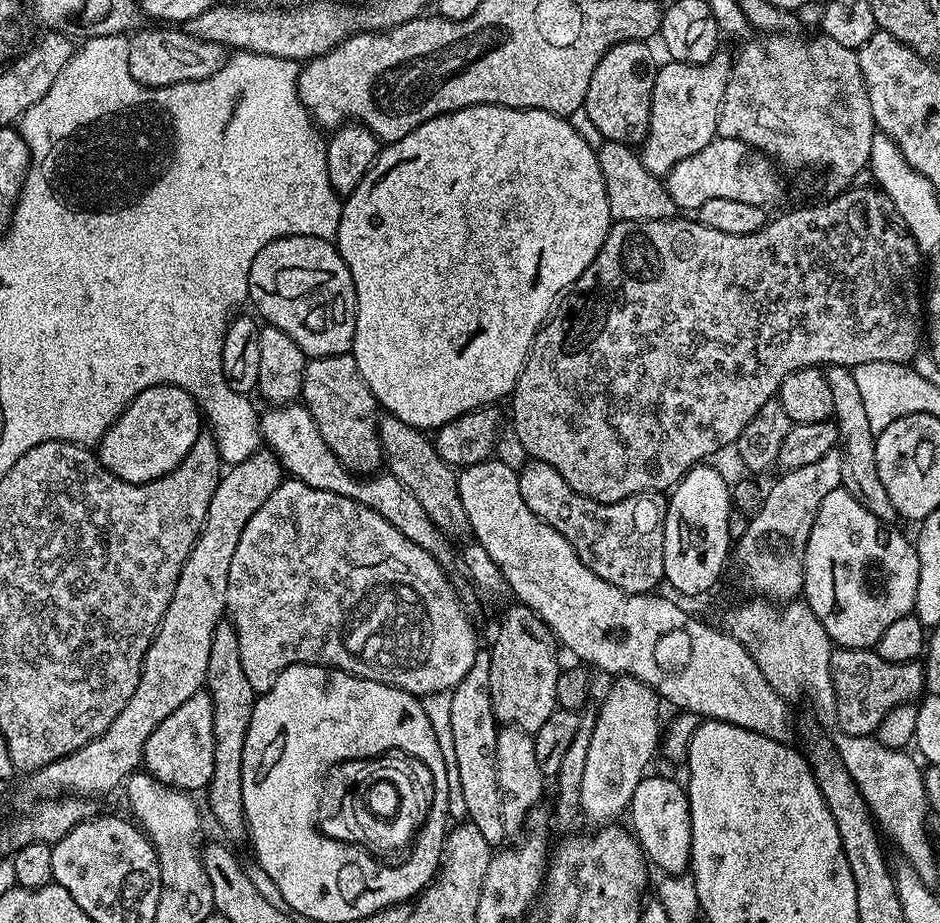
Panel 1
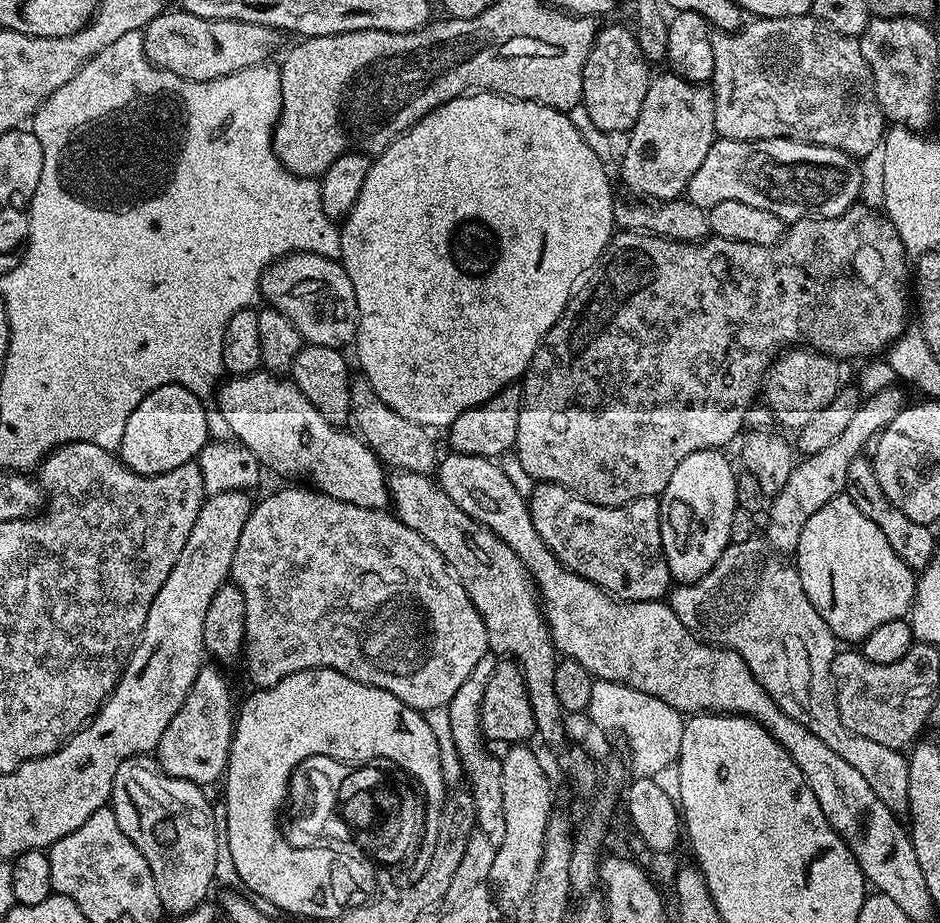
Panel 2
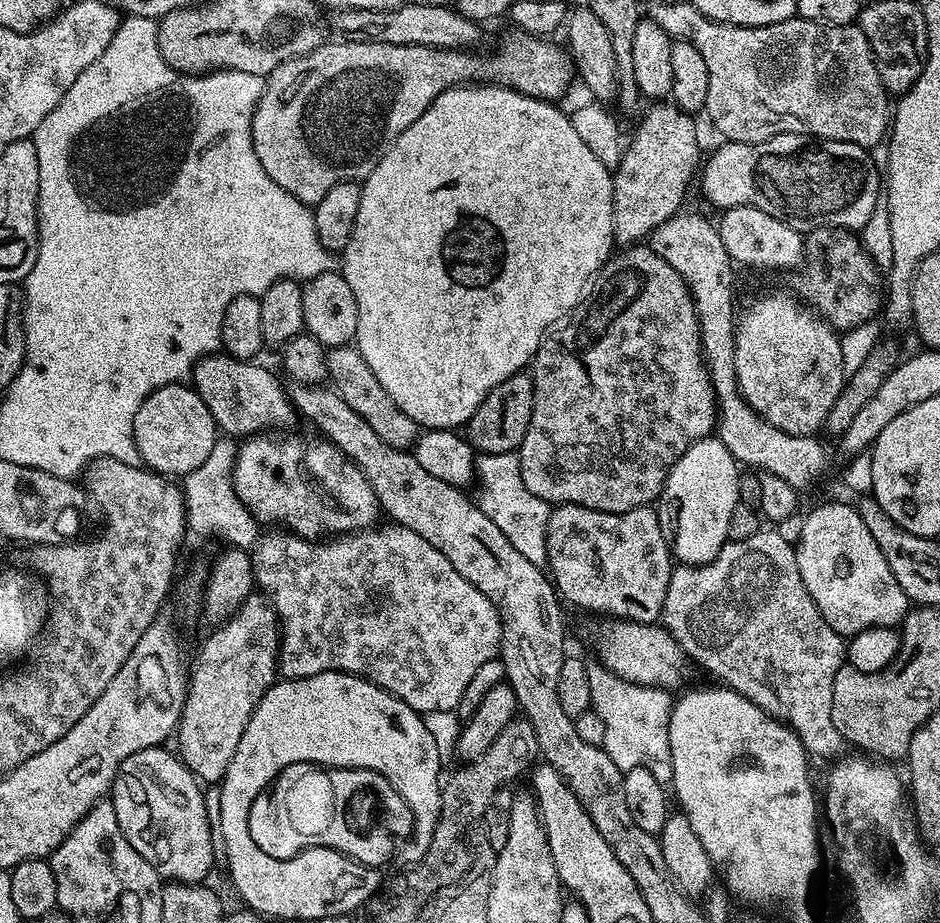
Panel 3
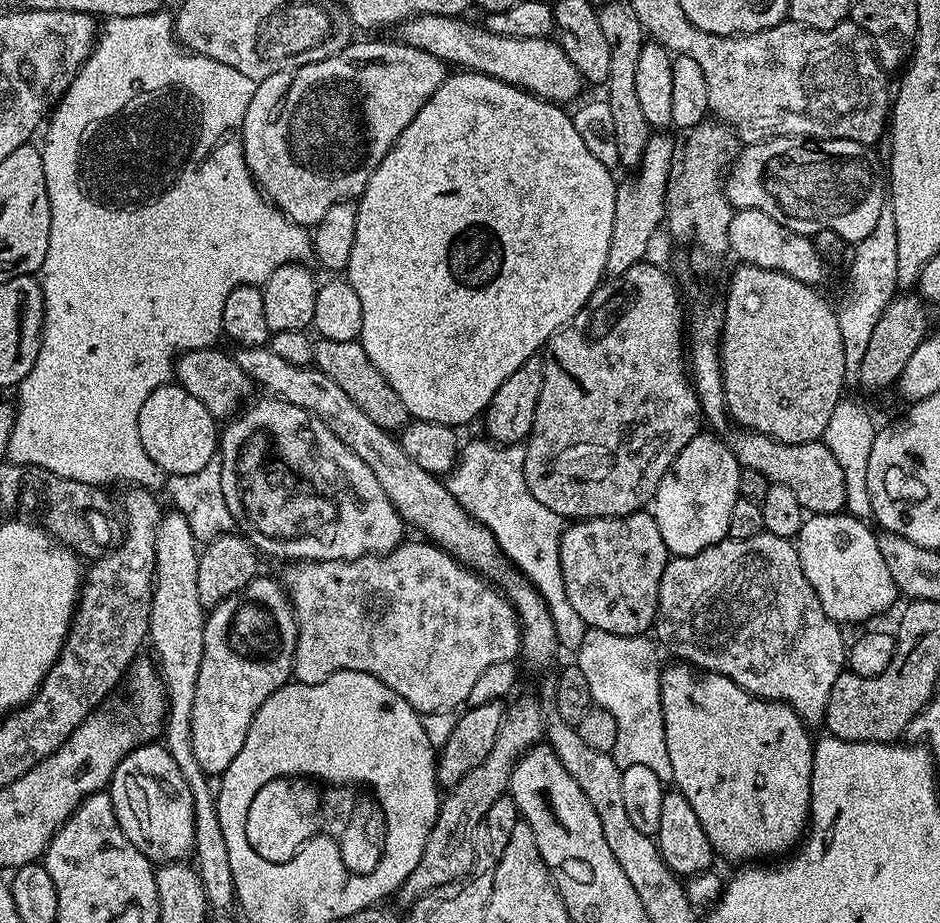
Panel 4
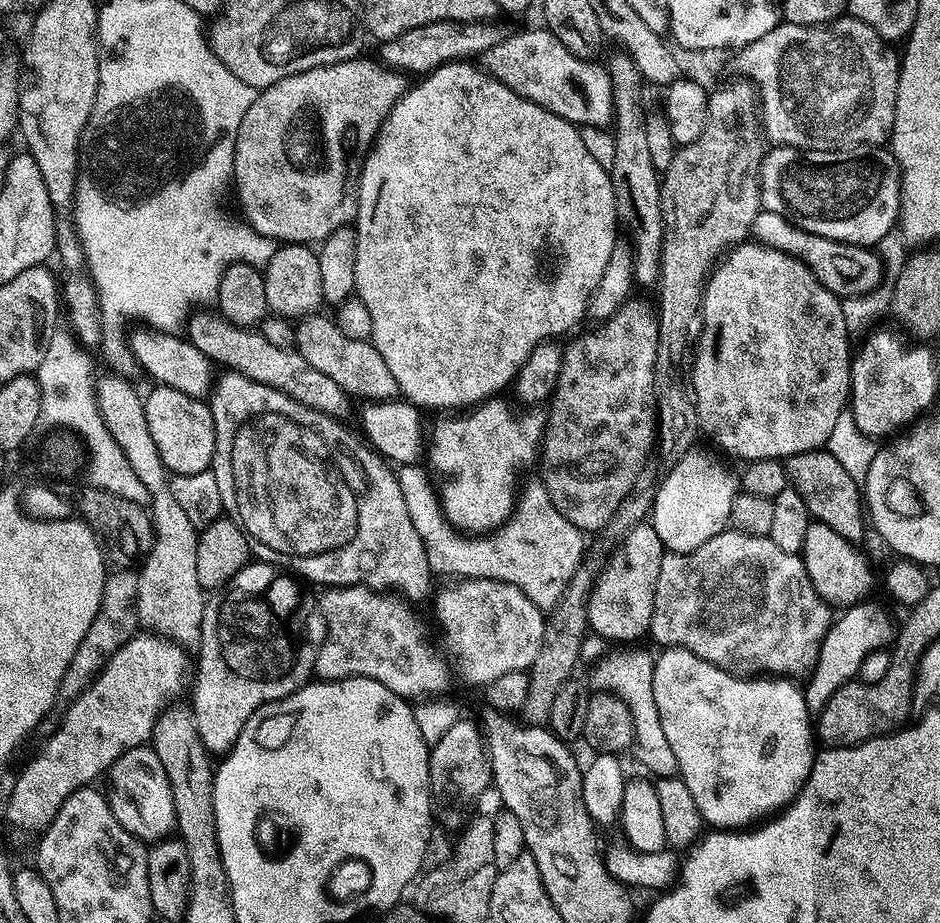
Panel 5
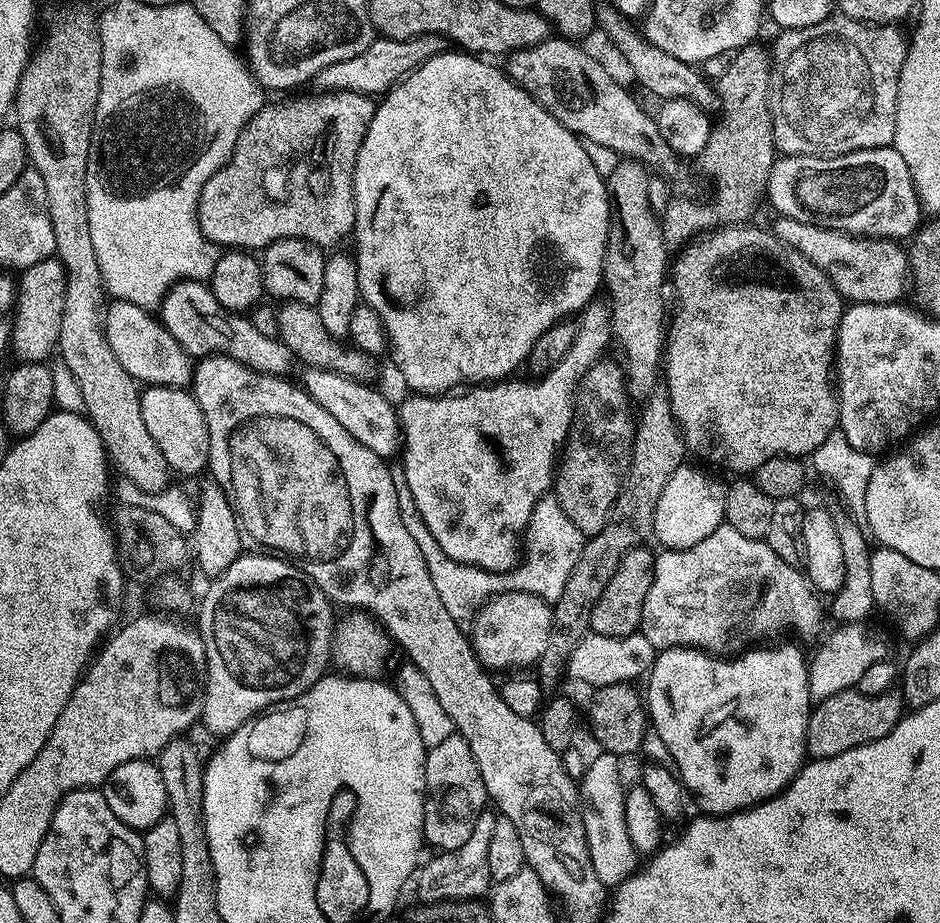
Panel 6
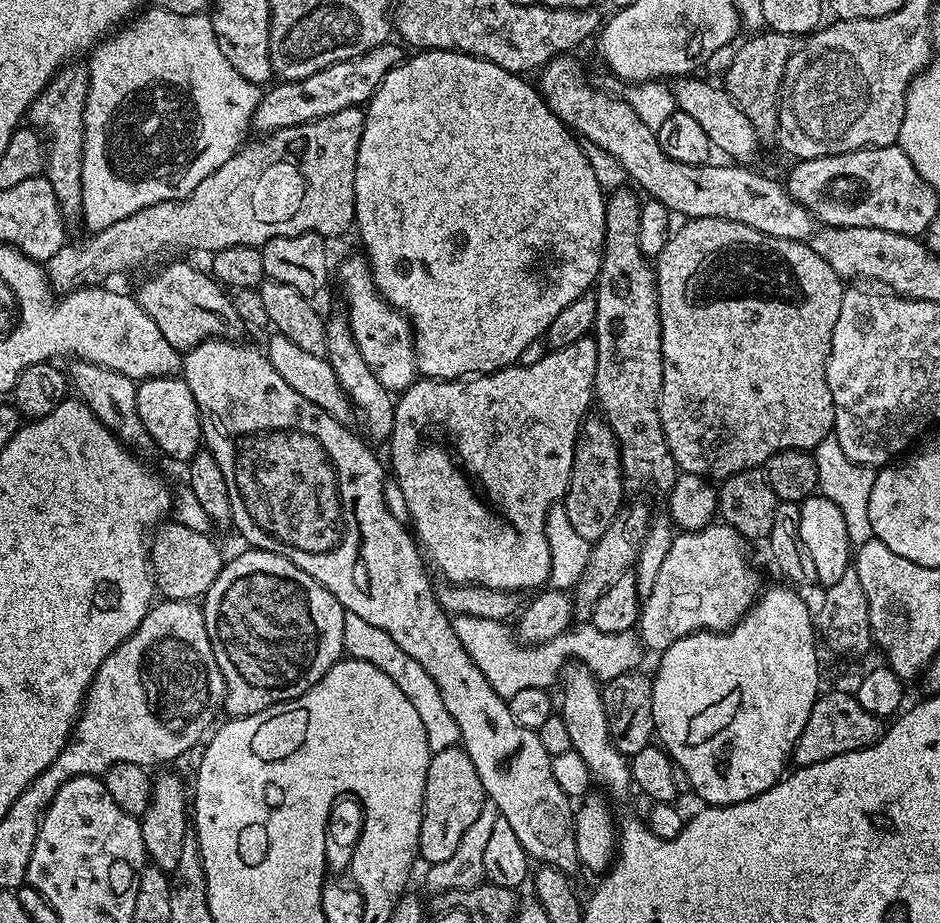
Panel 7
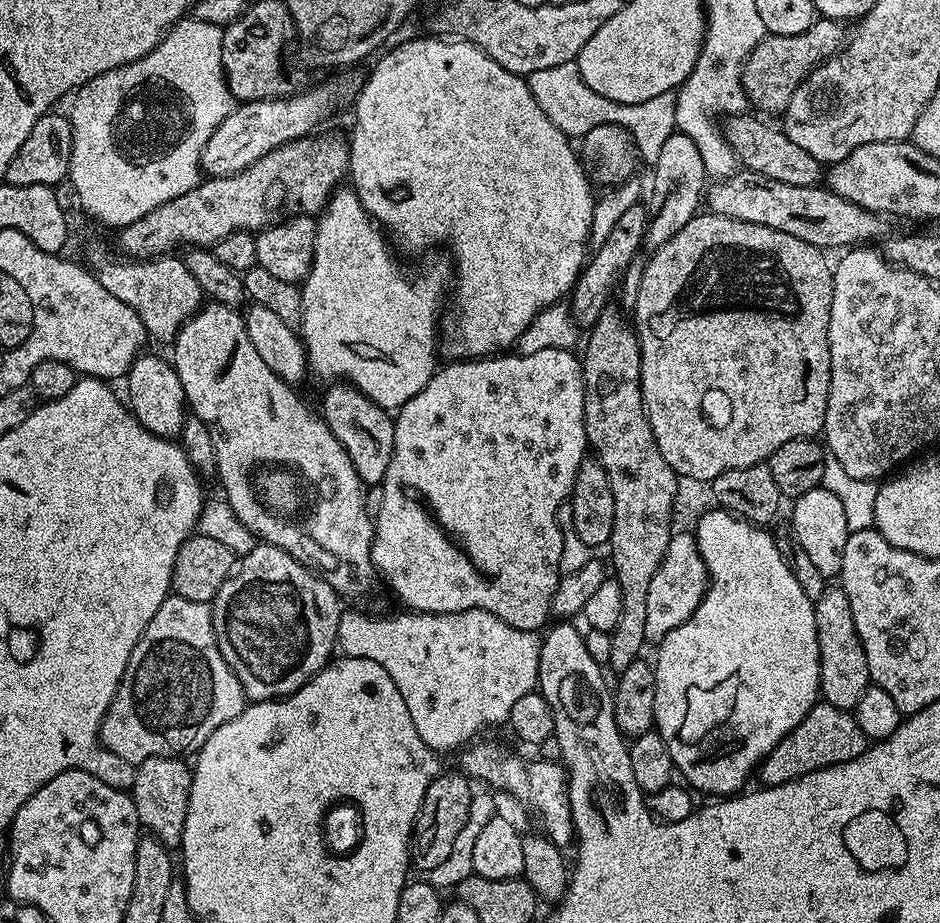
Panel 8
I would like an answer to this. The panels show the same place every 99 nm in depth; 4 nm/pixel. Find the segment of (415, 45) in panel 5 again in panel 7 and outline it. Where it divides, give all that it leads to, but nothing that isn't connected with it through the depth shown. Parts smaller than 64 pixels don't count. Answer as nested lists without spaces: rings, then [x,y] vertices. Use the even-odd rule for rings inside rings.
[[[385,42],[354,58],[334,62],[301,80],[273,83],[267,89],[269,92],[265,91],[261,95],[256,112],[252,115],[251,127],[257,128],[257,133],[267,134],[277,132],[279,128],[289,128],[329,116],[338,110],[367,105],[386,74],[390,74],[390,70],[394,70],[405,59],[405,49],[399,43],[392,43]]]

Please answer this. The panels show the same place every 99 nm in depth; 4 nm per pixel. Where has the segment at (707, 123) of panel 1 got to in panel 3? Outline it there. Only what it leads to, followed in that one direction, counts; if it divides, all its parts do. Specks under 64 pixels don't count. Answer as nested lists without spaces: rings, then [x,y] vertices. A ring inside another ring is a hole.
[[[656,102],[651,106],[641,118],[632,141],[627,141],[624,160],[614,170],[612,239],[620,246],[643,241],[681,211],[688,183],[691,180],[693,183],[702,160],[696,124],[692,121],[695,119],[671,102]]]

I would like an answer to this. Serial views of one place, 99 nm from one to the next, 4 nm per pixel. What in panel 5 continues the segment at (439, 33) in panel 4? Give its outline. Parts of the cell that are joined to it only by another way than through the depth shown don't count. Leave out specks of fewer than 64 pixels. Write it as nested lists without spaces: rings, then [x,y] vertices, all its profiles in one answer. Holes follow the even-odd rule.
[[[543,26],[532,28],[529,32],[513,31],[502,42],[490,46],[482,57],[483,71],[514,90],[514,94],[574,125],[603,127],[613,123],[612,87],[607,67],[596,63],[600,62],[570,54],[570,50],[566,50],[566,46],[562,46],[562,42],[558,42],[558,38],[554,38],[554,34]]]

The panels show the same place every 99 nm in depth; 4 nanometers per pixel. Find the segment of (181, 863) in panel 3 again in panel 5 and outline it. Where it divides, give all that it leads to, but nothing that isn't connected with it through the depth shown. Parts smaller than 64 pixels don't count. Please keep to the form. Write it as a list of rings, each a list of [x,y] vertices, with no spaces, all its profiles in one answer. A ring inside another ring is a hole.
[[[151,747],[127,749],[124,755],[113,762],[107,780],[106,795],[114,810],[114,818],[118,818],[124,829],[137,840],[159,842],[175,829],[176,810],[170,778],[166,778],[166,770],[162,768],[158,754]]]

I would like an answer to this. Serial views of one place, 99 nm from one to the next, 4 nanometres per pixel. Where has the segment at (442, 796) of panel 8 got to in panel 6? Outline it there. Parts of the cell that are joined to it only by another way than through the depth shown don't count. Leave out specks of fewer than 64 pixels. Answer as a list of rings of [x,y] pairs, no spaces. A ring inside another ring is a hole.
[[[453,734],[450,738],[445,738],[443,742],[438,742],[438,746],[427,749],[428,757],[424,763],[424,787],[426,789],[426,799],[424,802],[424,838],[429,845],[433,844],[440,852],[458,850],[470,838],[470,833],[474,830],[474,822],[485,811],[489,803],[488,791],[482,782],[482,774],[478,770],[478,762],[470,750],[470,742],[459,734]]]

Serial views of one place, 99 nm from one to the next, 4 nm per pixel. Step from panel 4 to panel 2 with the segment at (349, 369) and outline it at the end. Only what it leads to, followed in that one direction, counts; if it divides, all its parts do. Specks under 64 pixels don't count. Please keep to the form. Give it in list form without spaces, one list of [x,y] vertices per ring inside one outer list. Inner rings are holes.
[[[363,378],[353,379],[350,384],[350,406],[352,407],[351,419],[356,420],[355,431],[361,440],[371,448],[380,463],[392,470],[402,472],[435,473],[438,463],[438,451],[432,441],[433,433],[421,424],[410,422],[402,418],[386,402],[378,398],[378,394],[370,386],[370,382]]]

